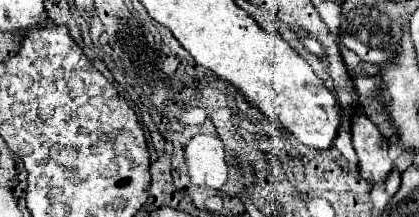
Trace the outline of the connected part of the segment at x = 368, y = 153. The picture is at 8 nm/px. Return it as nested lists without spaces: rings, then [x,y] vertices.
[[[358,113],[352,119],[352,143],[358,155],[360,177],[370,185],[384,181],[394,169],[394,163],[388,157],[388,141],[364,113]]]

